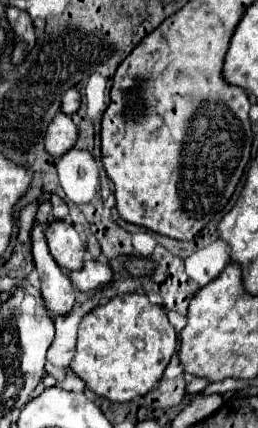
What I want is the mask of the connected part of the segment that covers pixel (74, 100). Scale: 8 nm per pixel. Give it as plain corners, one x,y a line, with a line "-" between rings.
68,89
62,97
62,113
64,115
74,115
80,107
80,93
76,89

